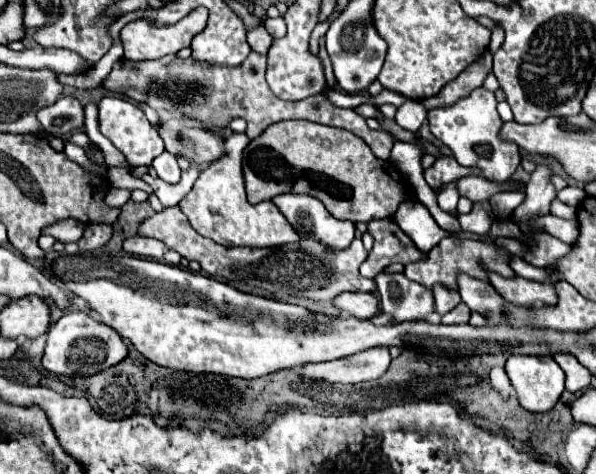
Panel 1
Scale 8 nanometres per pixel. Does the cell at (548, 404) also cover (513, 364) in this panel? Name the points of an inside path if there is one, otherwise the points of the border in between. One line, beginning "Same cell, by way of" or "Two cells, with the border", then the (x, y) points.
Same cell, by way of (537, 407)

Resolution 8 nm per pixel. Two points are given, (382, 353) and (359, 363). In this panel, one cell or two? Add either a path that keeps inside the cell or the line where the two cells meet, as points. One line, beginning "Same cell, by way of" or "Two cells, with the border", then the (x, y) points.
Same cell, by way of (371, 358)

